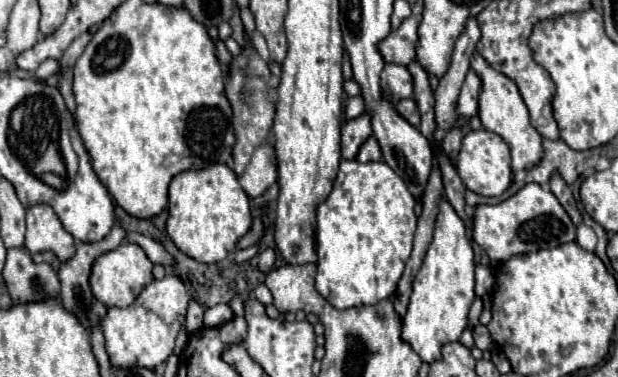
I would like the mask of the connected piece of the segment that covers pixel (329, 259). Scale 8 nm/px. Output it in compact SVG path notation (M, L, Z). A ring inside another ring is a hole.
M341 160L339 164L339 172L337 172L337 178L335 178L335 184L333 184L333 190L331 194L327 196L325 202L321 202L317 206L317 292L335 308L343 310L343 308L355 308L355 306L369 306L369 304L377 304L381 300L387 300L395 290L397 290L397 282L403 274L403 268L405 268L405 262L411 254L411 248L413 248L413 232L415 232L415 226L417 226L417 216L415 216L415 198L411 196L411 192L407 190L405 182L383 162L367 162L367 164L361 164L357 160Z

